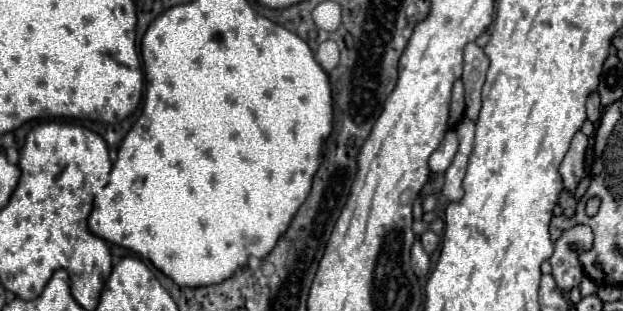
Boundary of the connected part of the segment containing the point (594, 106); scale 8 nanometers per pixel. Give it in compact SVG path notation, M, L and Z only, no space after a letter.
M591 93L587 99L587 119L591 123L597 123L601 117L601 103L599 103L599 95Z

